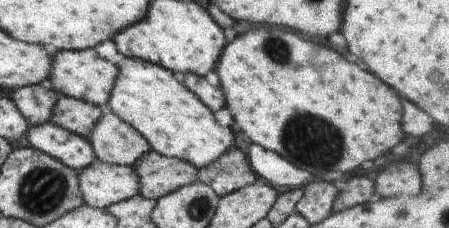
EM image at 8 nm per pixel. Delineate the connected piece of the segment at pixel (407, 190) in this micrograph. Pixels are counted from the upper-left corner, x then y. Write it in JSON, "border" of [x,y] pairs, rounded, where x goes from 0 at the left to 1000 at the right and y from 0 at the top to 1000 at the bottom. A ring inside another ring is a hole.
{"border":[[[875,706],[866,732],[844,750],[833,798],[835,860],[849,868],[915,864],[942,829],[935,732],[915,711]]]}

